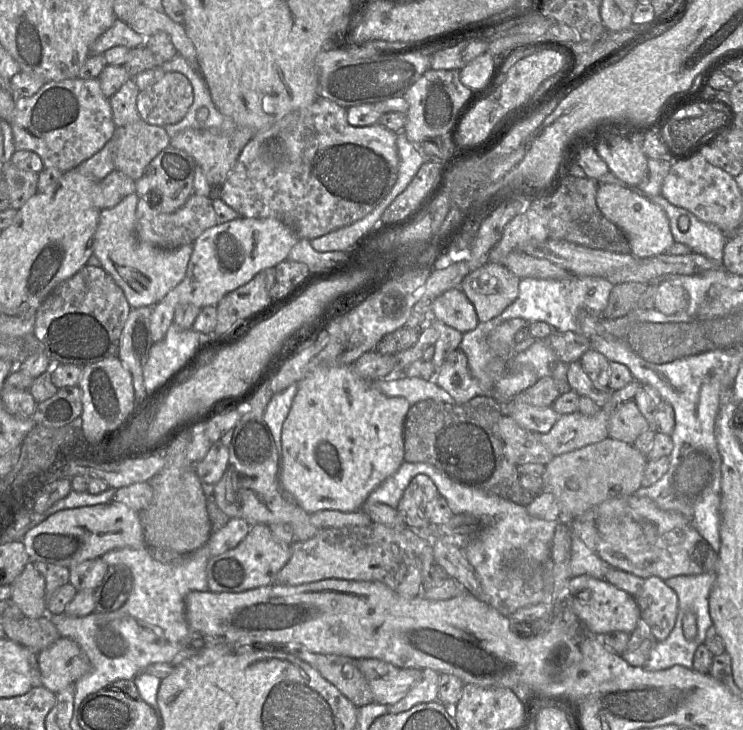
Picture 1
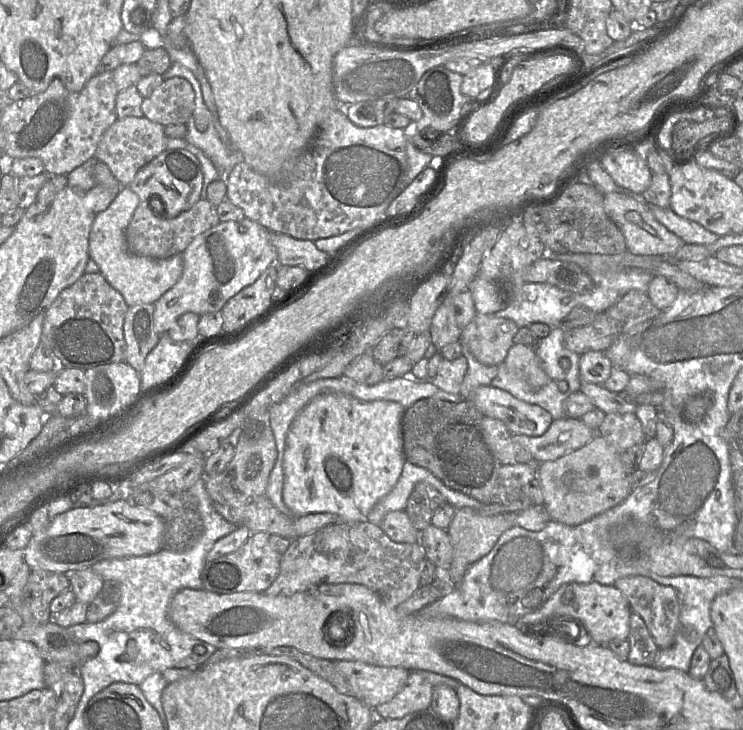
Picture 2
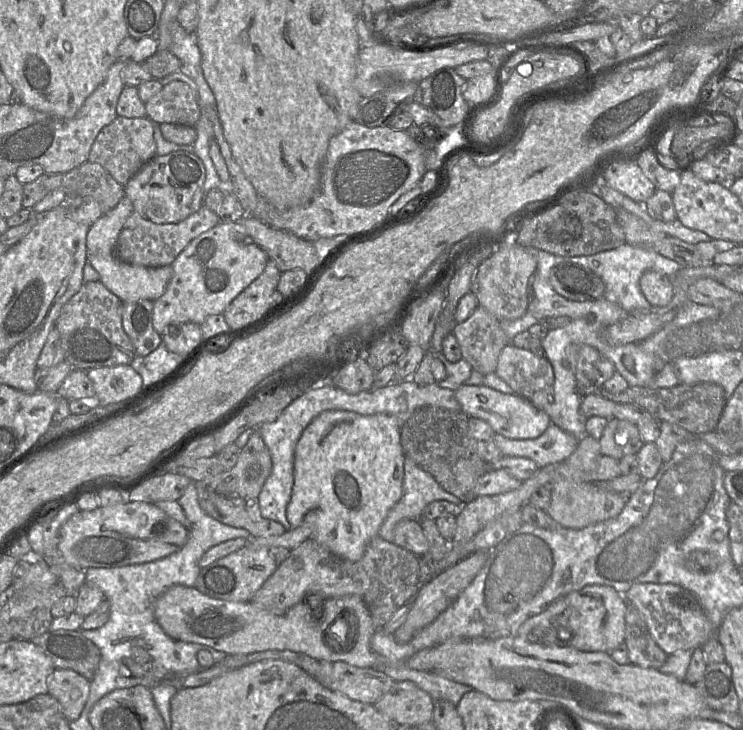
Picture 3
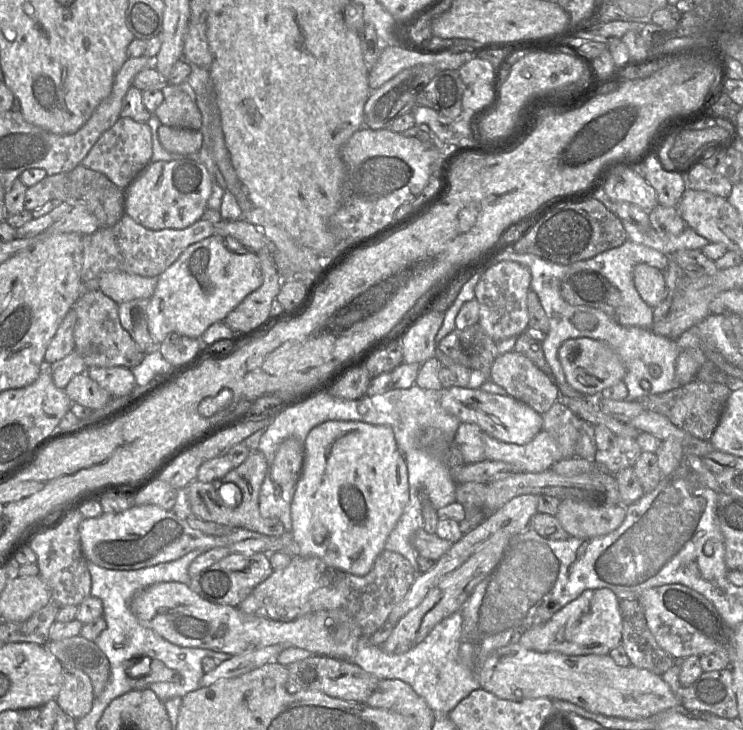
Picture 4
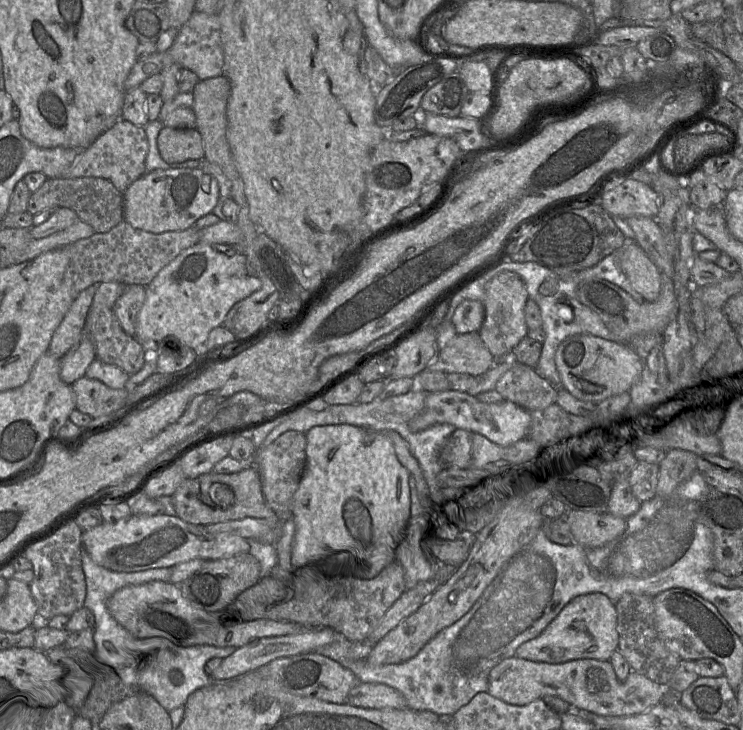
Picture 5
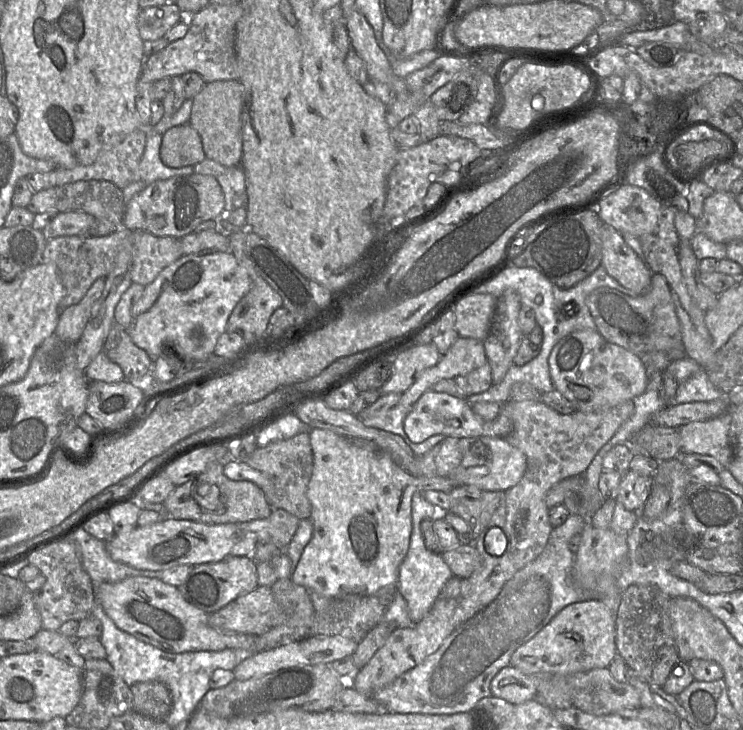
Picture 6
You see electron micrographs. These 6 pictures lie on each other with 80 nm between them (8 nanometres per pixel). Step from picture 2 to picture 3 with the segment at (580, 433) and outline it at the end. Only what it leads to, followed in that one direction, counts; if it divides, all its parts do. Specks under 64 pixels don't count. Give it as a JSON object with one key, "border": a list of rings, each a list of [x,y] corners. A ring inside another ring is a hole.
{"border":[[[552,422],[545,432],[535,439],[517,440],[495,434],[494,441],[504,457],[528,458],[539,468],[564,461],[579,444],[578,438]]]}

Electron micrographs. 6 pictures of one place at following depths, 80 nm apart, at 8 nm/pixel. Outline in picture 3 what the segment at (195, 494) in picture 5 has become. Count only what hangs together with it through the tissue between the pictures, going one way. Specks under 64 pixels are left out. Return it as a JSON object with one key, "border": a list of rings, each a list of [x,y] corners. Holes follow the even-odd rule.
{"border":[[[259,429],[252,432],[246,445],[241,448],[236,465],[225,470],[222,473],[208,477],[202,481],[196,482],[196,489],[198,493],[198,501],[200,507],[211,517],[218,521],[233,526],[236,528],[242,528],[247,530],[251,537],[263,537],[263,536],[278,536],[286,532],[284,526],[272,519],[264,517],[260,510],[259,496],[263,485],[272,471],[272,458],[270,451],[265,444]]]}

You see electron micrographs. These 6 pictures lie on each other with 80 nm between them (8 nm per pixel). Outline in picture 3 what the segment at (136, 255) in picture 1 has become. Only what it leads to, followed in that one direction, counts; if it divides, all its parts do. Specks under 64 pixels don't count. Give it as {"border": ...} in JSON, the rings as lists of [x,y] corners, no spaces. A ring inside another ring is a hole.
{"border":[[[123,196],[112,210],[106,214],[102,214],[90,226],[86,239],[87,260],[98,272],[100,282],[123,303],[131,303],[138,300],[155,301],[165,292],[172,278],[172,266],[145,267],[132,265],[120,261],[114,255],[114,248],[120,231],[127,218],[133,212],[134,209],[131,200],[127,196]]]}

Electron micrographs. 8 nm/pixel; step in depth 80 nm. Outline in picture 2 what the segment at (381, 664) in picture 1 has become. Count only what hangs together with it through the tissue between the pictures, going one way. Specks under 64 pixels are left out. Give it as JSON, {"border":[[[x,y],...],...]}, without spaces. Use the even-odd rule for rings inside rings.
{"border":[[[336,661],[347,678],[354,697],[376,708],[392,700],[406,685],[410,670],[401,667],[376,666],[360,661]]]}

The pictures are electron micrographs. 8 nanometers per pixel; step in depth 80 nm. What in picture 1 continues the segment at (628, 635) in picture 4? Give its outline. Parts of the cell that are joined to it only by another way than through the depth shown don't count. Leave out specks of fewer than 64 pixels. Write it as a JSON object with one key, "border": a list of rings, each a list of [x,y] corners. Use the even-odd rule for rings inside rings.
{"border":[[[640,618],[630,634],[627,648],[621,656],[631,666],[643,666],[657,643],[658,640],[653,636],[648,624],[643,618]]]}

